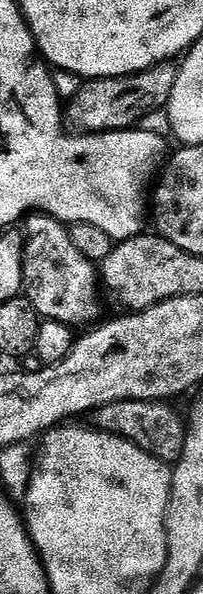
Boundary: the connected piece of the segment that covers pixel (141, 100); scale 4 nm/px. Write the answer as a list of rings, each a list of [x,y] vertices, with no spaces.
[[[169,61],[128,76],[83,81],[74,98],[68,102],[69,125],[71,122],[75,131],[87,134],[129,131],[150,111],[161,110],[169,104],[177,75],[178,66]]]

